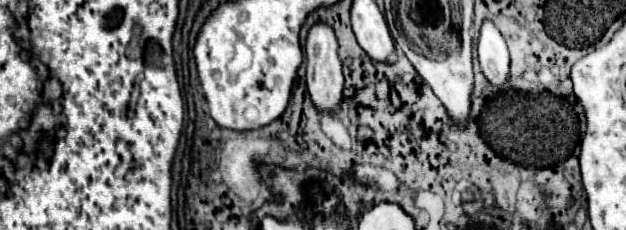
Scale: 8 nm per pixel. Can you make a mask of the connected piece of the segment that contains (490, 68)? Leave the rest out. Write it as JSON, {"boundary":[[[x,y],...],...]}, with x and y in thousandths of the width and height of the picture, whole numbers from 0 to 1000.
{"boundary":[[[772,96],[768,113],[762,252],[775,339],[791,383],[804,383],[813,357],[813,217],[804,157],[784,96]]]}

